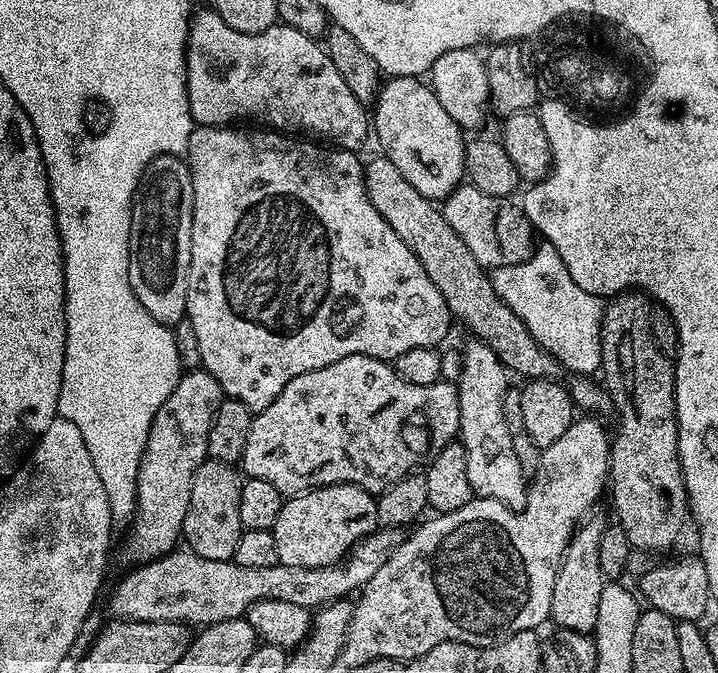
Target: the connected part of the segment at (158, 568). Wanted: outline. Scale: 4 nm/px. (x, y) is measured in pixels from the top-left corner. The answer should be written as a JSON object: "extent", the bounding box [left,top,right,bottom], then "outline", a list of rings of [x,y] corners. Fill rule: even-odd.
{"extent":[108,527,405,626],"outline":[[[377,527],[376,531],[364,536],[348,552],[338,564],[330,566],[286,566],[279,563],[274,566],[238,566],[236,561],[211,560],[187,550],[173,550],[167,556],[159,556],[146,564],[133,567],[133,572],[125,580],[116,584],[112,597],[108,600],[108,608],[113,617],[122,620],[141,620],[142,622],[162,622],[174,620],[189,626],[207,626],[223,620],[239,620],[247,613],[248,608],[259,600],[277,600],[278,602],[294,602],[294,606],[302,606],[309,610],[319,610],[333,600],[343,600],[359,593],[378,574],[378,570],[398,550],[404,541],[405,533],[399,528]]]}

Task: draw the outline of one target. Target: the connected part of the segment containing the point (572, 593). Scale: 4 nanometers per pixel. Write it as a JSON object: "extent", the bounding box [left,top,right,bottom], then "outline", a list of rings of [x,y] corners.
{"extent":[550,518,606,634],"outline":[[[588,518],[581,523],[560,563],[558,578],[554,578],[554,598],[550,598],[550,620],[553,625],[585,634],[595,633],[598,622],[598,598],[602,598],[606,578],[598,566],[598,542],[606,527],[605,521]]]}

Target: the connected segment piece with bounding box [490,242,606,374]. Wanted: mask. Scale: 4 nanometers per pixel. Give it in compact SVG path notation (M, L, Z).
M546 242L535 245L530 258L517 264L491 269L492 285L496 293L522 318L526 330L536 343L572 374L600 372L600 327L606 307L601 297L590 294L570 278L566 262L558 258L558 250Z

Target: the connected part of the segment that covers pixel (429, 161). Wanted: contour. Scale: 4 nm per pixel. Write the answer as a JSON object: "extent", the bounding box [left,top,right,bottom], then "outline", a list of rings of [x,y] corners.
{"extent":[374,76,465,202],"outline":[[[393,76],[380,89],[374,101],[374,132],[380,135],[383,155],[398,166],[402,178],[428,200],[443,202],[465,179],[465,133],[460,125],[442,110],[431,87],[414,76]]]}

